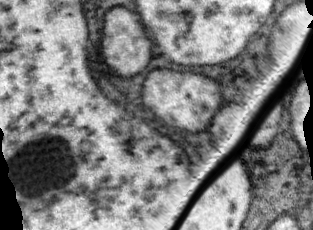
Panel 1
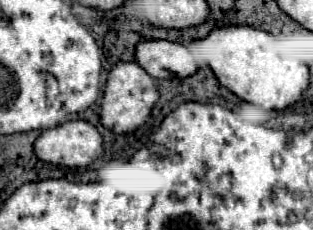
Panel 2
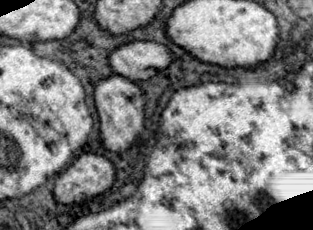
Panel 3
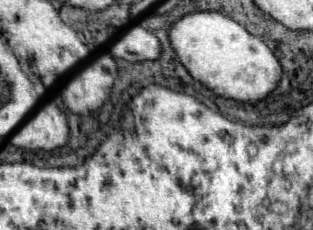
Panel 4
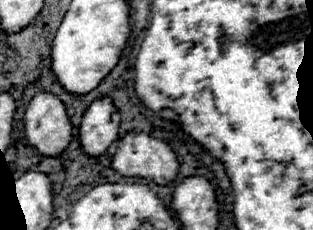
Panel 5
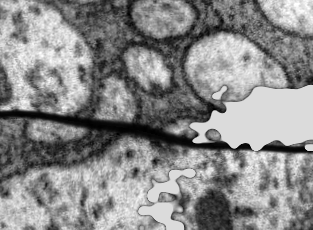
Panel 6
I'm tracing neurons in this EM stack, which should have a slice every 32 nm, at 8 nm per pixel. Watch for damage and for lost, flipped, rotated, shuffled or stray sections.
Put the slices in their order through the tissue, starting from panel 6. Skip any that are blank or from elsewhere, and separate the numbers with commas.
6, 5, 4, 3, 2, 1

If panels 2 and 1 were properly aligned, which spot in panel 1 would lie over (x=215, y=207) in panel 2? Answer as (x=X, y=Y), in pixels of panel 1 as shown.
(x=82, y=192)

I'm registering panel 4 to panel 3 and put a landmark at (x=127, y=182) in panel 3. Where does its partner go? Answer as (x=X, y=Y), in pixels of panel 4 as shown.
(x=79, y=154)

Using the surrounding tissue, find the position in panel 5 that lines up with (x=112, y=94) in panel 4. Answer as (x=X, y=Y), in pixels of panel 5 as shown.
(x=156, y=130)

